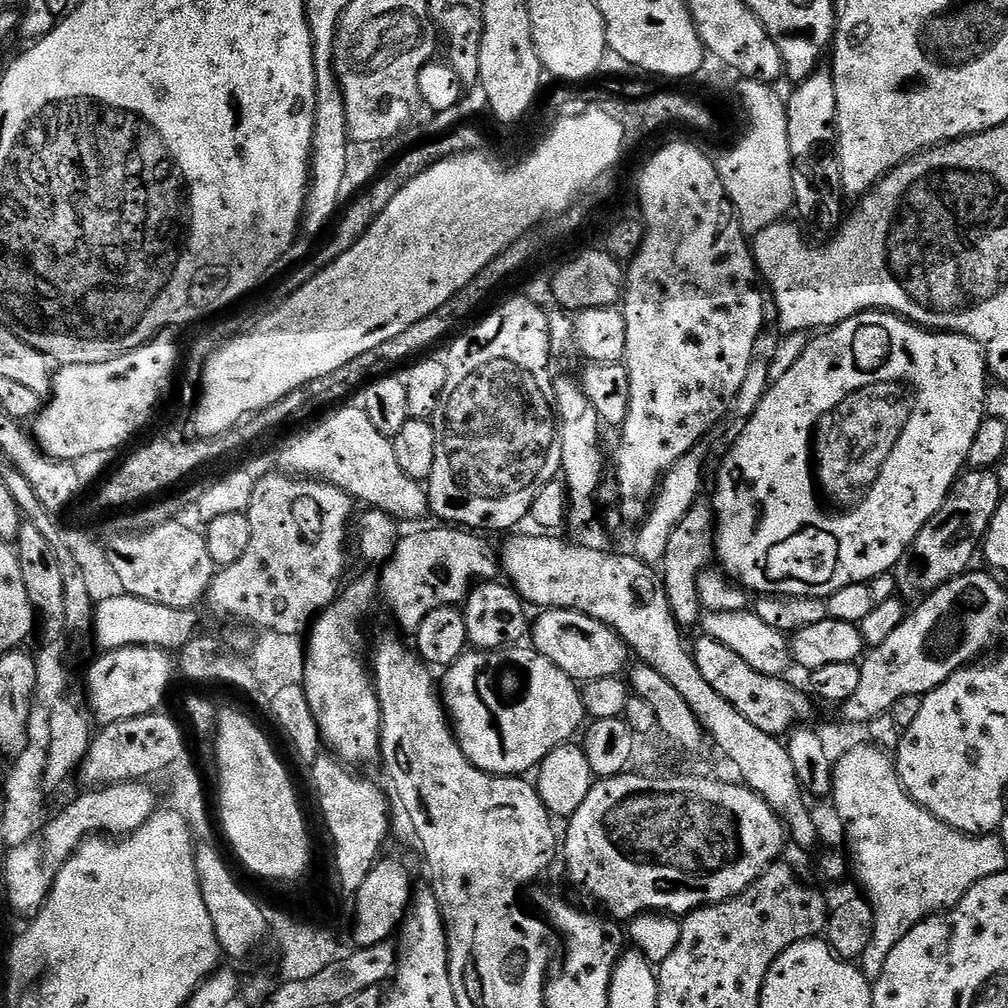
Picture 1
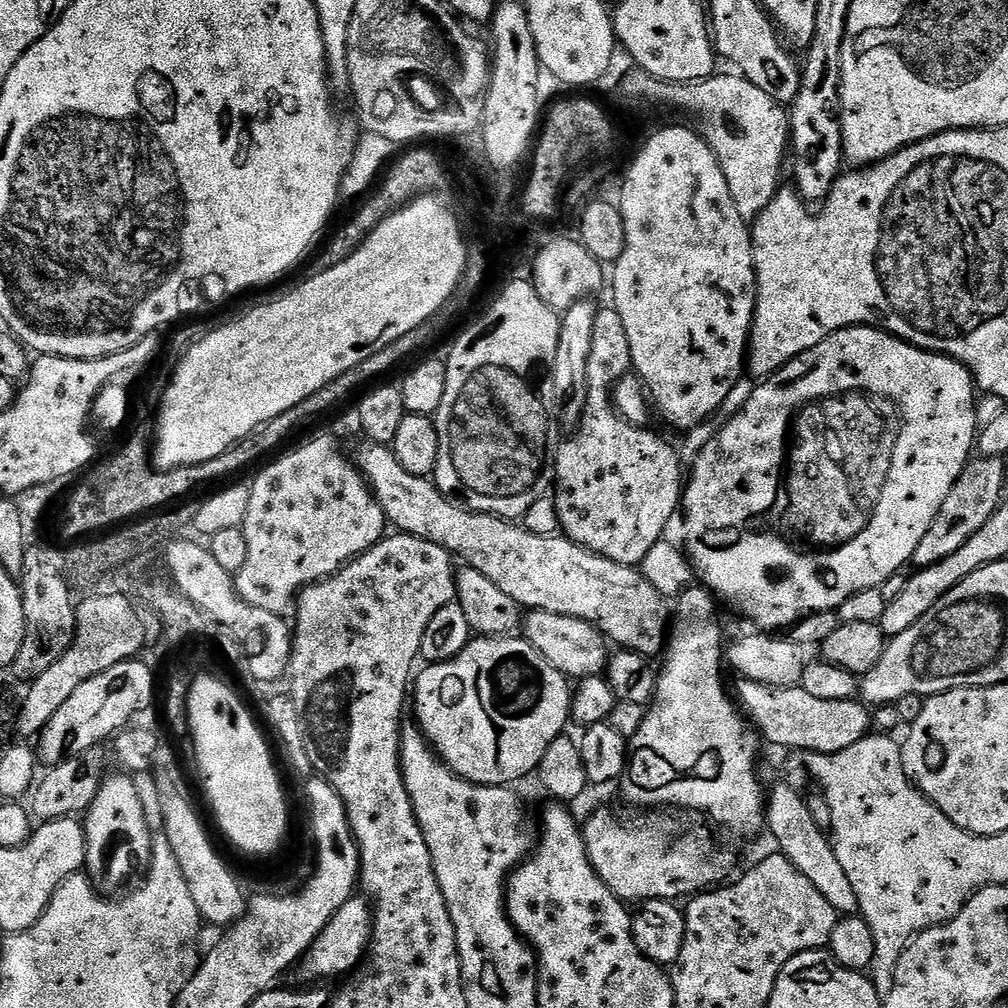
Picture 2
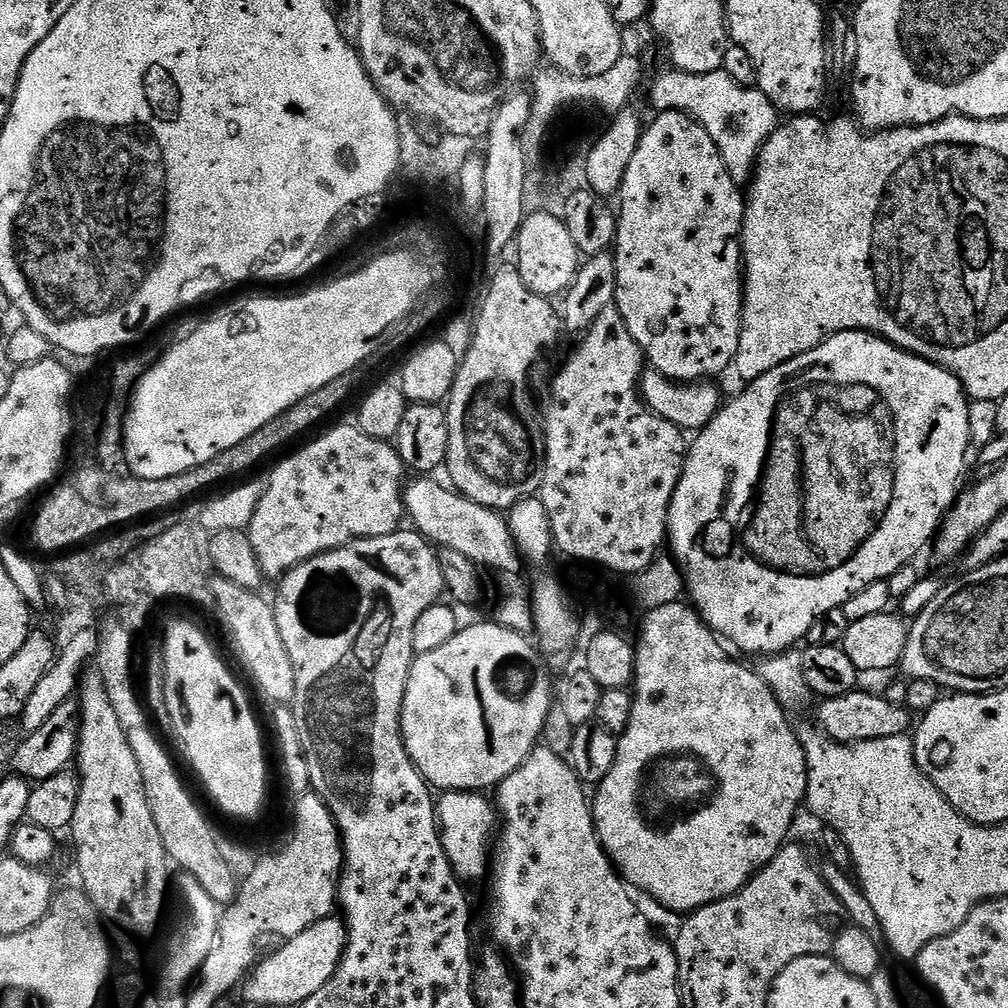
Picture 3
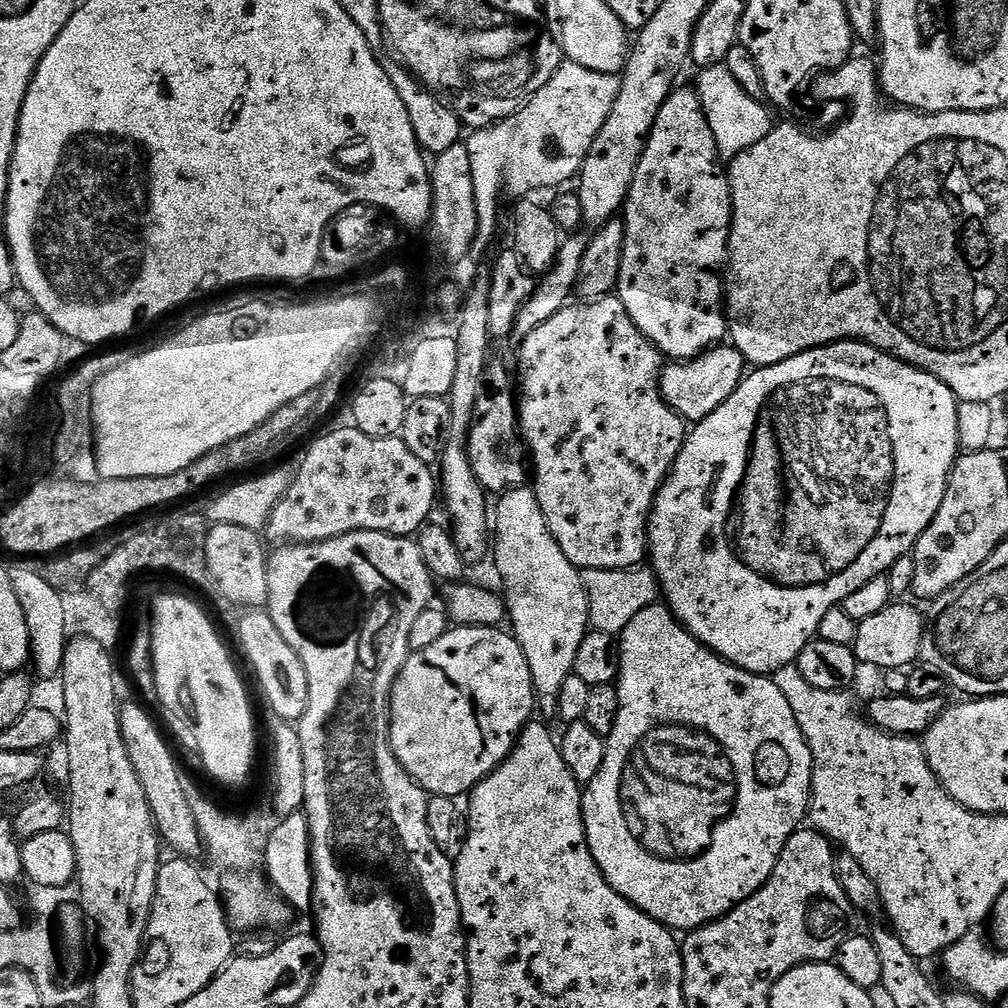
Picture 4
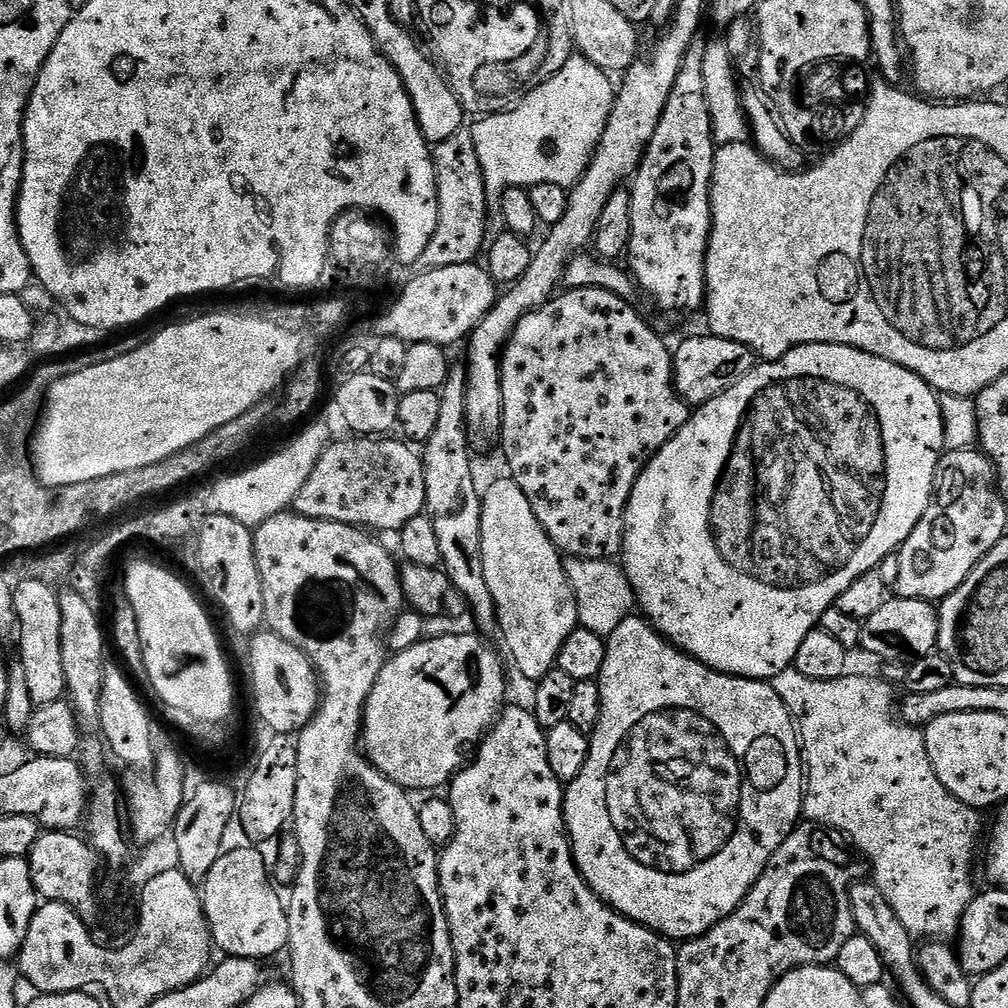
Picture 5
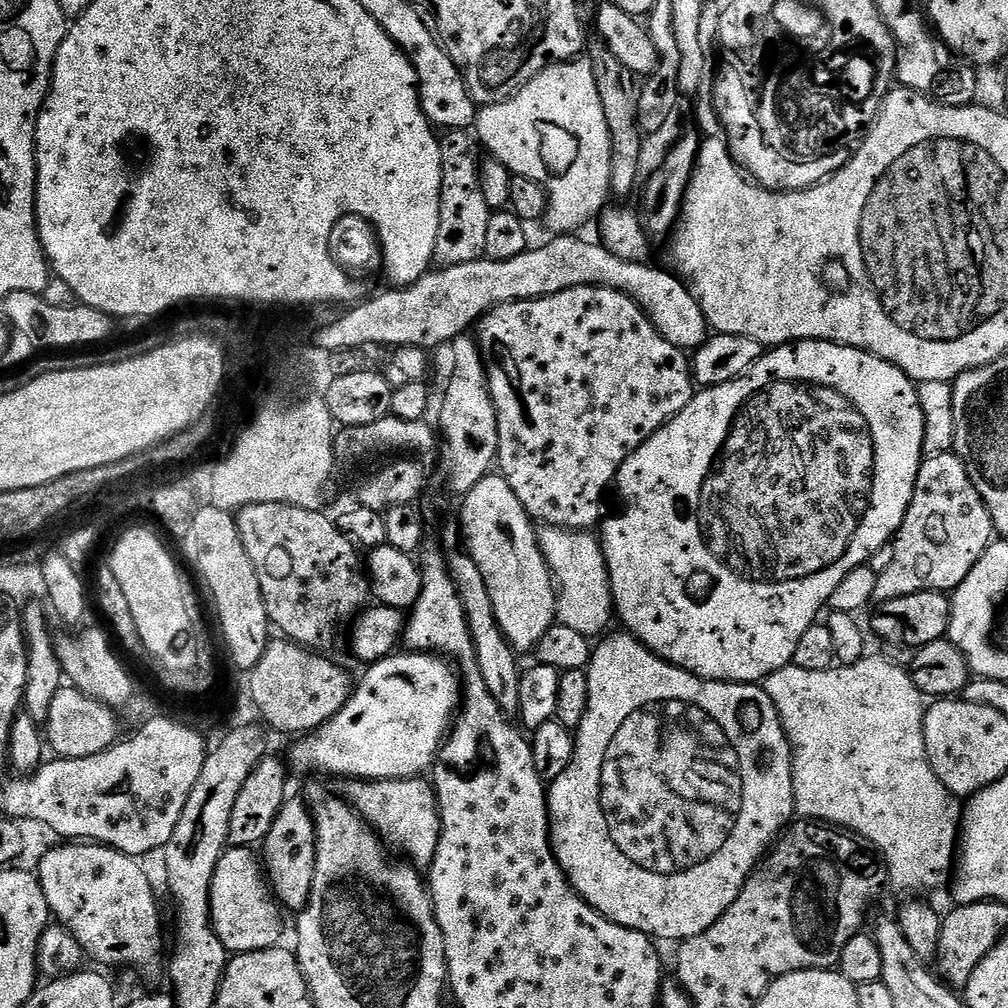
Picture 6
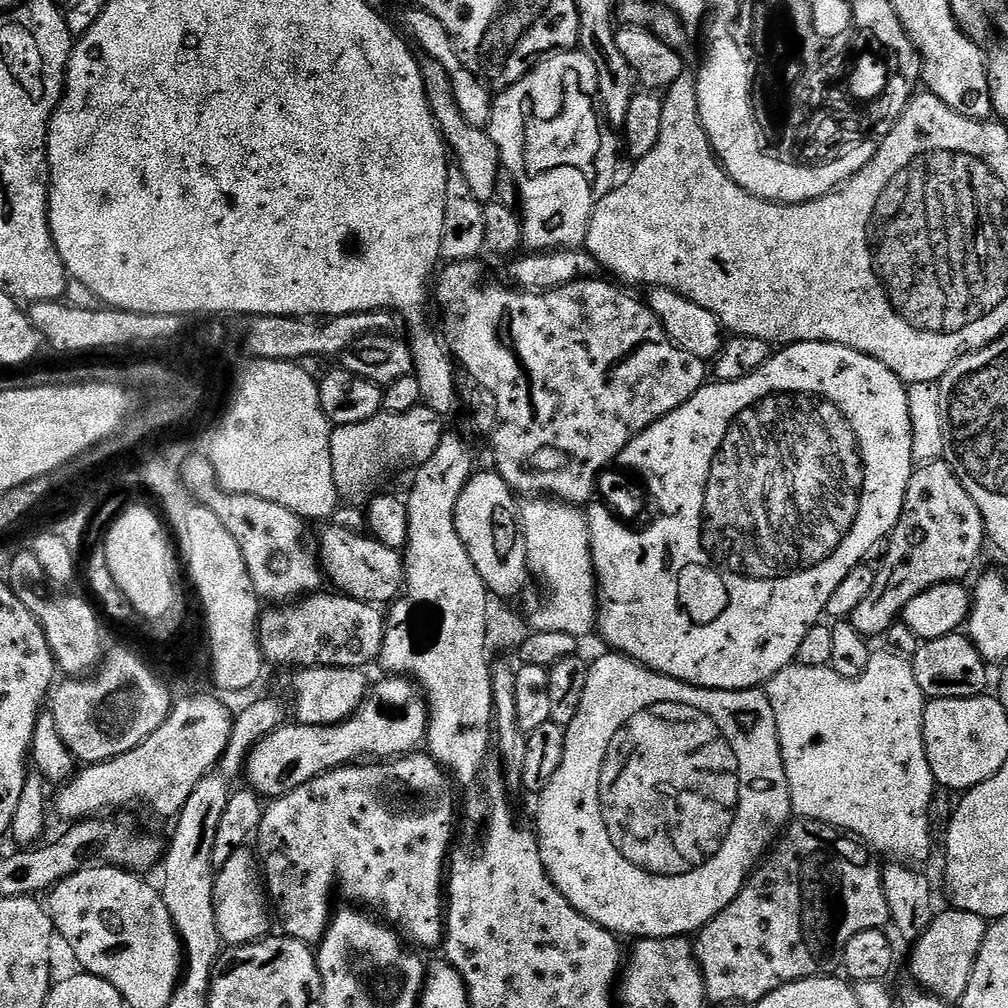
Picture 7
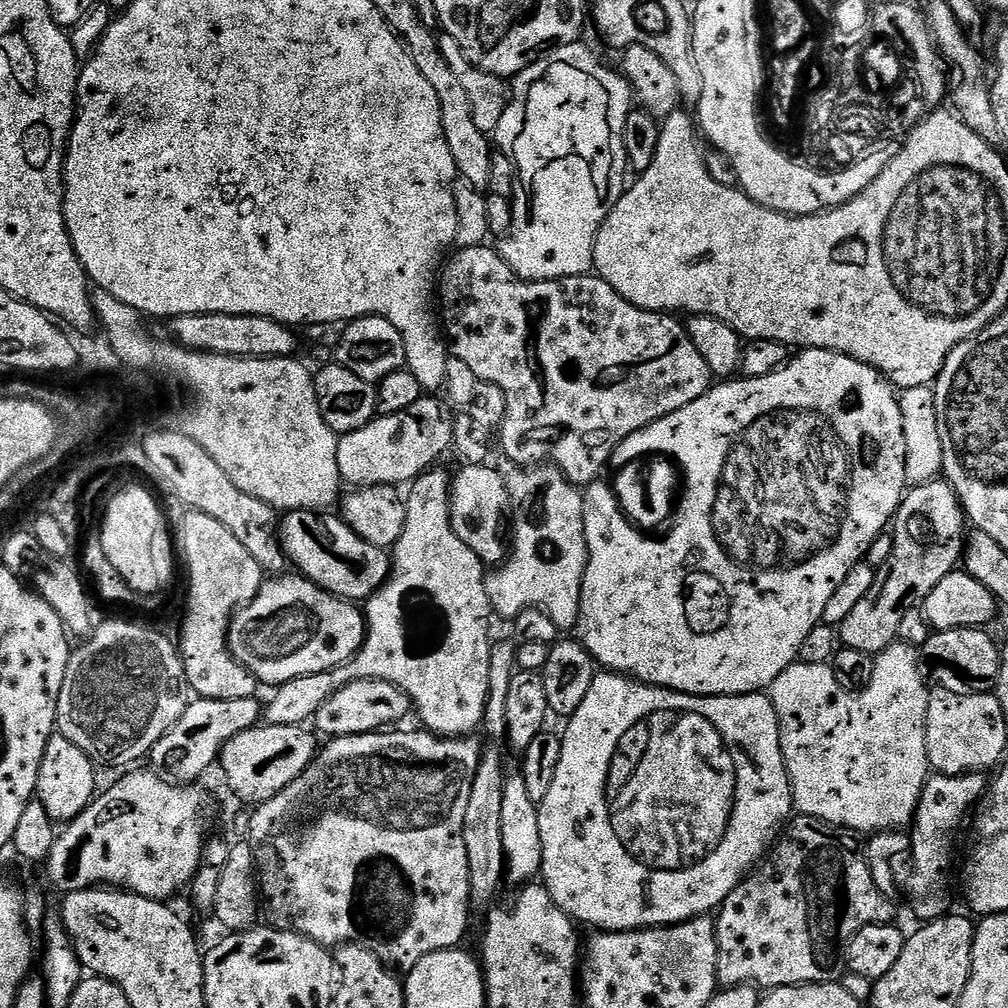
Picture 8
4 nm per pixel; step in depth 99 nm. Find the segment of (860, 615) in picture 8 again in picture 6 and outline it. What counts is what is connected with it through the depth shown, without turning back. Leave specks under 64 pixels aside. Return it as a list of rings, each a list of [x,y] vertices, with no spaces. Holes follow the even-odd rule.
[[[952,452],[928,456],[920,466],[912,505],[891,545],[892,561],[888,569],[878,575],[875,603],[883,606],[892,600],[919,592],[951,593],[967,578],[970,570],[974,570],[978,558],[982,558],[982,554],[993,542],[994,529],[988,503],[982,494],[978,494],[964,461]]]

